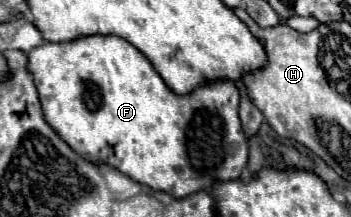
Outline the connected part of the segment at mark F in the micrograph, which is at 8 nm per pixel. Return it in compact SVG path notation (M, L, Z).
M103 34L79 36L71 42L45 42L27 54L27 72L33 76L35 86L39 90L45 120L51 124L51 128L55 128L55 132L59 132L59 136L63 136L63 140L67 140L67 144L71 144L71 148L75 148L75 152L83 152L83 156L91 156L91 160L111 164L113 168L117 168L125 176L133 178L139 184L153 188L153 190L163 190L175 198L183 198L183 196L189 196L193 192L207 188L207 184L211 184L211 180L215 180L215 176L219 176L219 180L235 180L235 176L241 176L243 168L247 166L247 136L243 132L243 126L241 126L241 120L237 114L241 92L233 80L205 82L205 84L197 86L193 92L179 96L165 82L161 82L161 76L155 72L151 62L135 46L131 46L127 40L113 36L113 34L109 34L109 36L103 36Z

